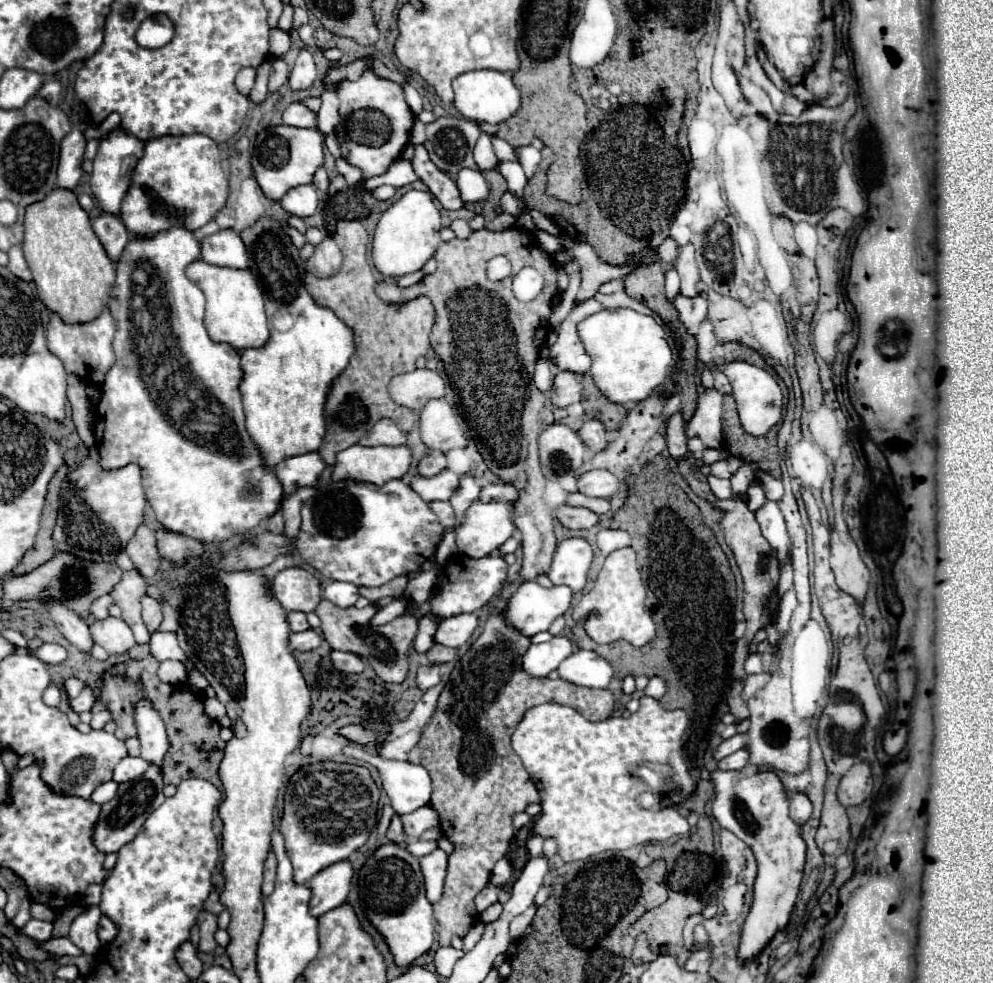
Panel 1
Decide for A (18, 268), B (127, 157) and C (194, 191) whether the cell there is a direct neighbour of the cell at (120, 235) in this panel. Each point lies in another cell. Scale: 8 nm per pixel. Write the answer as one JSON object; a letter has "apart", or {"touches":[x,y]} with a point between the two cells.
{"A":"apart","B":{"touches":[109,213]},"C":{"touches":[124,225]}}

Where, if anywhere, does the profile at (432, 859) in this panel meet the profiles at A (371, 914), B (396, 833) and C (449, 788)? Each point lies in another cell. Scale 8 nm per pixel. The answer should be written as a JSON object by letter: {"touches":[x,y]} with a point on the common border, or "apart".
{"A":{"touches":[423,882]},"B":"apart","C":{"touches":[444,880]}}

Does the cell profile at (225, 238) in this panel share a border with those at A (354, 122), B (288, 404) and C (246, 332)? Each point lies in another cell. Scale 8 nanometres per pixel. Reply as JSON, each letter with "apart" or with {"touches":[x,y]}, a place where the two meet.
{"A":"apart","B":{"touches":[245,248]},"C":{"touches":[222,266]}}

